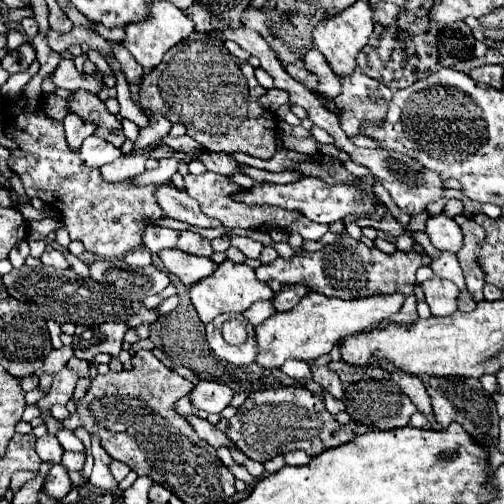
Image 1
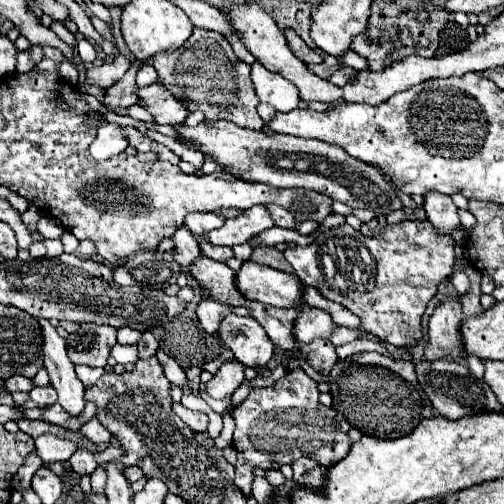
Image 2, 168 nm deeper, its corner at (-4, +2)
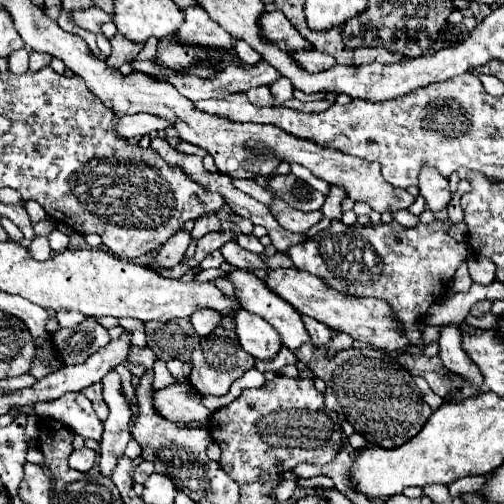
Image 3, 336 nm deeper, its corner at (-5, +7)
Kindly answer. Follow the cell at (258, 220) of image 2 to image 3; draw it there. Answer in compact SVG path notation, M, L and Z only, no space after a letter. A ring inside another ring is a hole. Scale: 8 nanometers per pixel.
M226 229L226 231L206 233L202 239L198 239L194 257L192 257L192 259L184 259L182 263L190 265L190 267L198 267L198 263L200 263L200 261L210 253L210 251L220 249L222 245L226 245L226 243L228 243L228 241L232 241L232 239L236 239L236 235L234 235L234 231L230 231L230 229Z

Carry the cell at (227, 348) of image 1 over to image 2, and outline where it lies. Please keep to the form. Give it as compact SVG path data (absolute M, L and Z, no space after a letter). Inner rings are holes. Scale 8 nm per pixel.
M229 314L221 322L219 336L231 348L235 360L251 368L265 368L273 358L271 340L263 326L251 316L235 316Z

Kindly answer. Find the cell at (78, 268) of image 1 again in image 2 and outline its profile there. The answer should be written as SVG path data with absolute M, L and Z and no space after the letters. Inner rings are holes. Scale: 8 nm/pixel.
M65 230L61 236L61 242L64 247L64 252L69 254L75 254L77 247L79 246L78 239L69 230Z

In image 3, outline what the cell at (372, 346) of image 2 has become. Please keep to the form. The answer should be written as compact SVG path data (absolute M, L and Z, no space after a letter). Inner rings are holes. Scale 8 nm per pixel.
M444 325L440 329L440 359L444 361L446 369L452 373L458 373L460 377L466 377L476 387L482 385L482 373L480 369L470 361L468 353L462 349L462 331L456 325Z

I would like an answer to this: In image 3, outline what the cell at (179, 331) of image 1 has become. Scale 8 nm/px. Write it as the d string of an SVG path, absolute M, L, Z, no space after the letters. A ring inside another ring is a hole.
M188 319L174 321L148 321L146 323L148 347L158 355L158 359L180 359L184 363L192 361L192 351L202 343L204 337L194 333Z

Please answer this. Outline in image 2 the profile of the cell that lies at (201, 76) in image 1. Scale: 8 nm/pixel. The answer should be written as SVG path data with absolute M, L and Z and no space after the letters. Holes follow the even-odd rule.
M193 28L193 34L189 36L189 42L185 42L185 46L173 52L155 54L151 58L151 64L163 78L165 86L187 104L189 112L201 110L207 120L223 118L235 122L237 126L253 130L263 128L263 120L255 110L259 98L251 82L251 66L241 62L233 54L231 44L221 34Z

